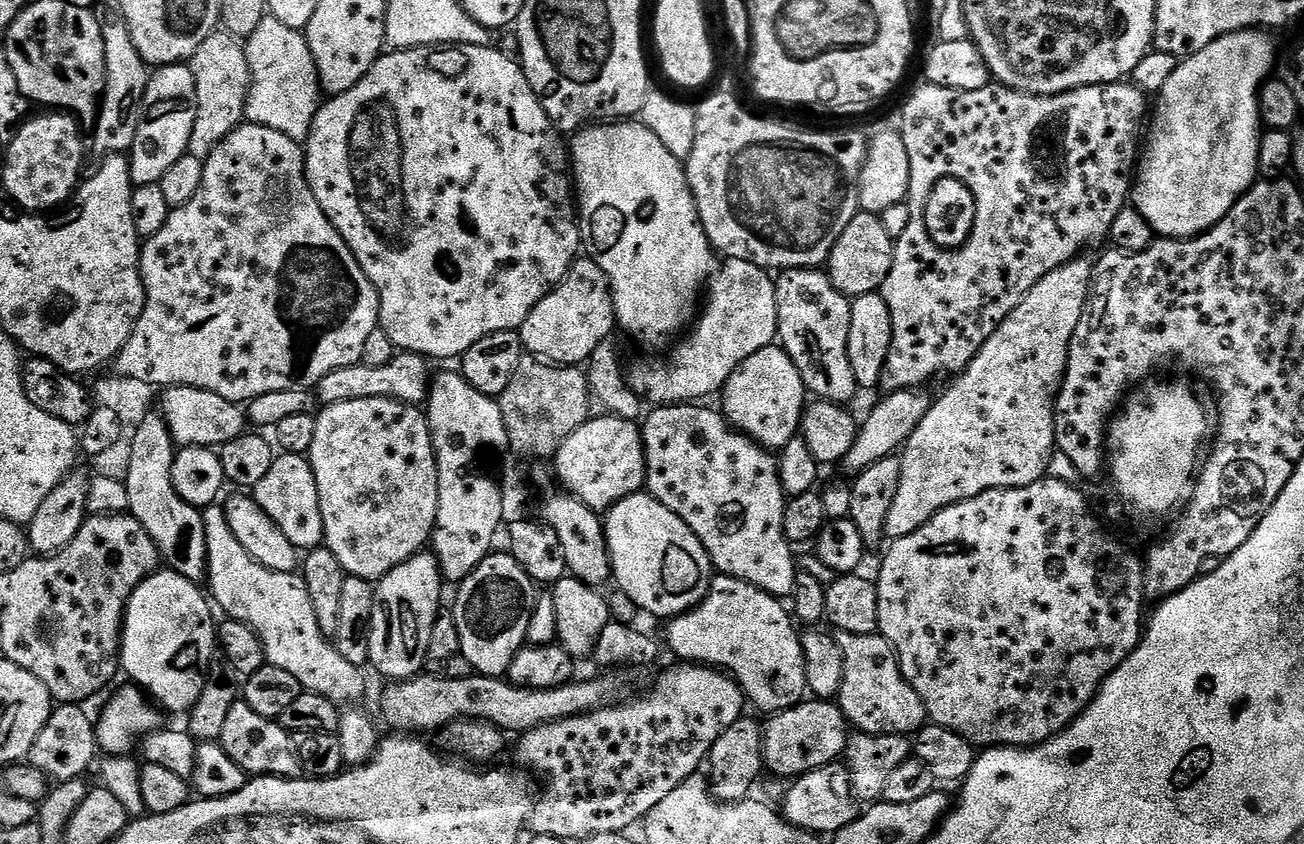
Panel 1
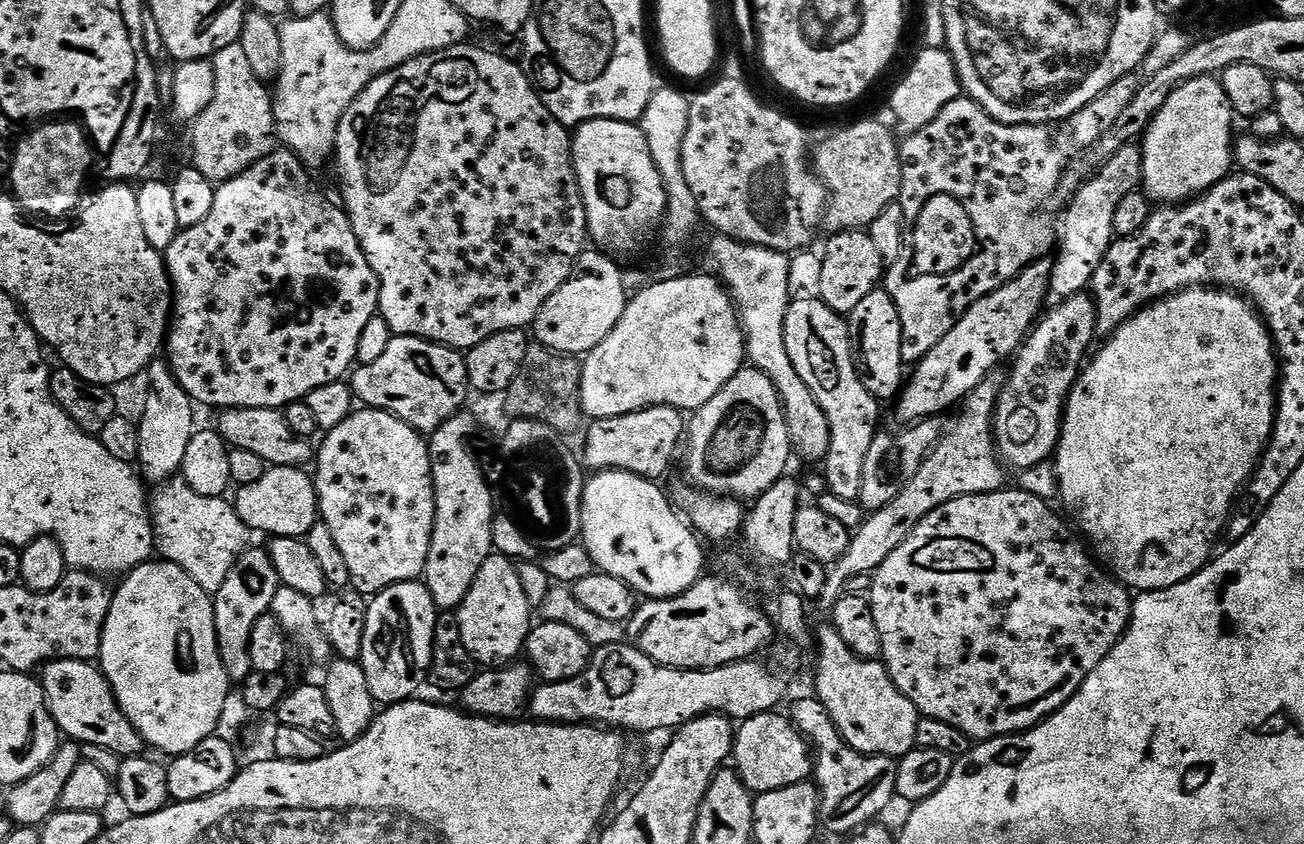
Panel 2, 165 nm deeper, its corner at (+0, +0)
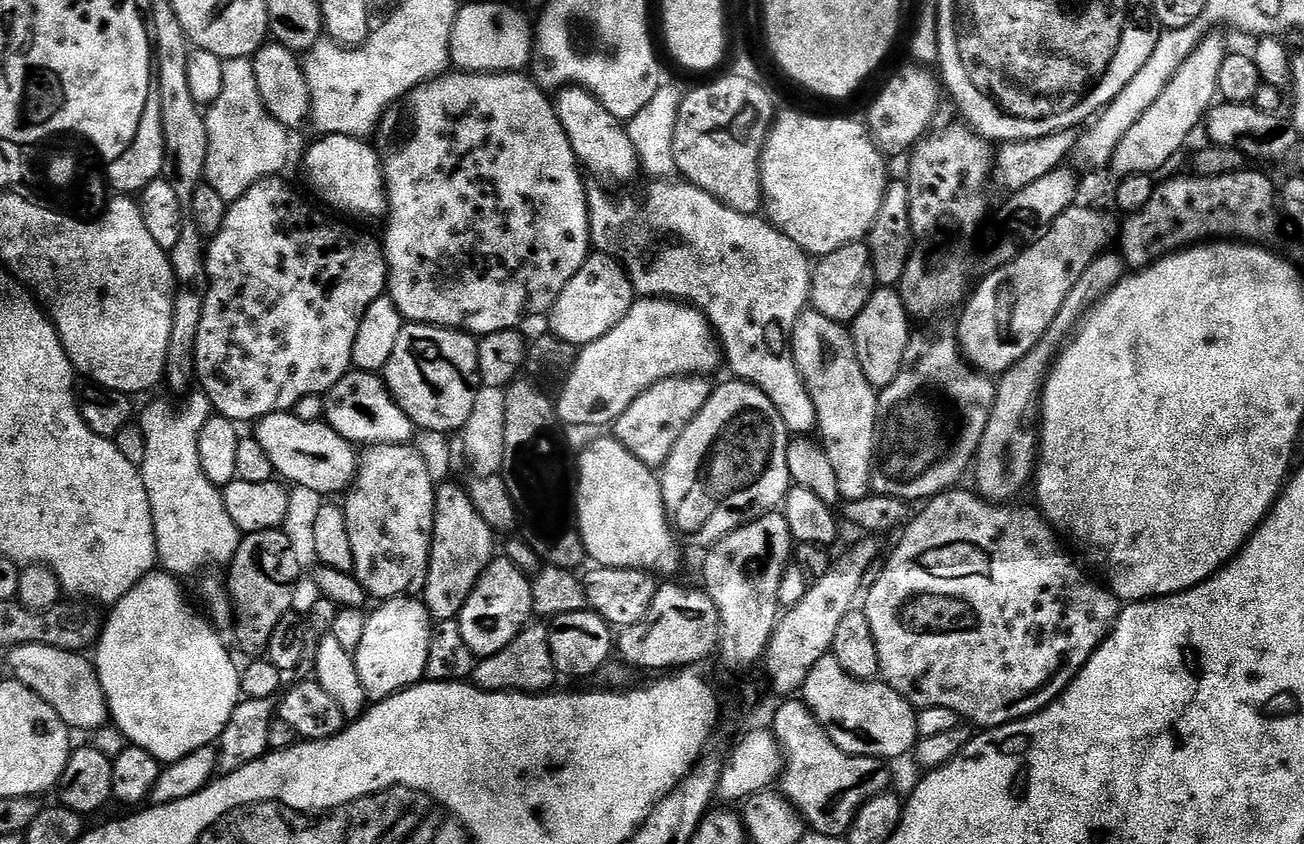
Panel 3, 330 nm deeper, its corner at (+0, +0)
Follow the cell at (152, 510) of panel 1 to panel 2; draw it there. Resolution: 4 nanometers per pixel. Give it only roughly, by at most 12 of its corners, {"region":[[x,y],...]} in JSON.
{"region":[[165,359],[146,371],[138,466],[154,484],[180,471],[196,406]]}

